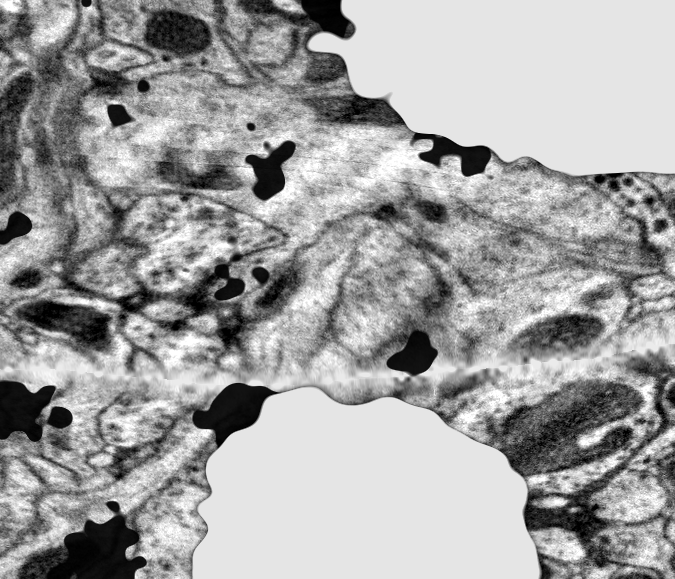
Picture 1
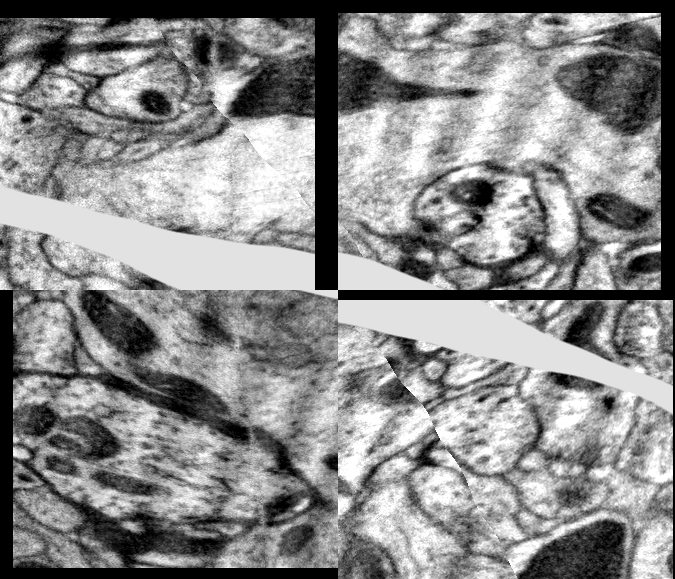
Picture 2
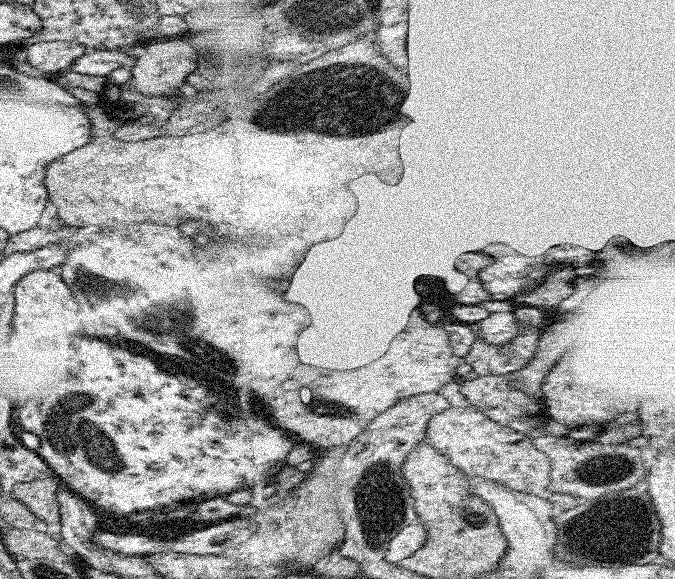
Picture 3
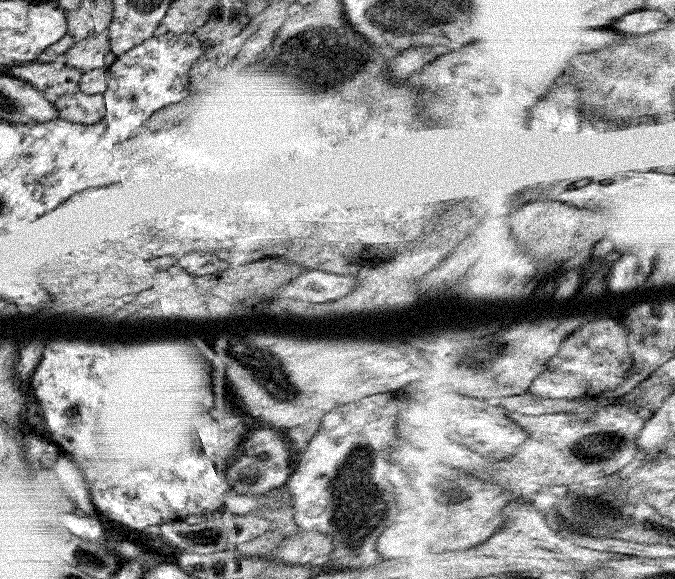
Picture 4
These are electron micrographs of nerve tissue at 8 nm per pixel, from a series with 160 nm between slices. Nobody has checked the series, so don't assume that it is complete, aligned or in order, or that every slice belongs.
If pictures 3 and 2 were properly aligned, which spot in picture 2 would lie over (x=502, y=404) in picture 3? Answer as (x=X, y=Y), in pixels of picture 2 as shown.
(x=469, y=432)

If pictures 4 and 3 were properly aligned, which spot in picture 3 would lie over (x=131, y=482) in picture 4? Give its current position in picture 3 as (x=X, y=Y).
(x=135, y=472)

